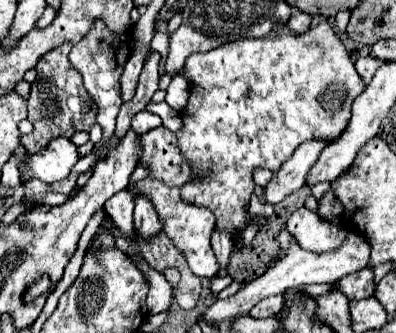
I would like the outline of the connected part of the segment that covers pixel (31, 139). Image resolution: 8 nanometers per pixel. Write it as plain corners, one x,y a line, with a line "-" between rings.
64,42
62,46
44,54
36,64
38,80
32,82
28,96
28,120
34,126
34,132
24,134
24,138
20,140
28,154
40,152
52,138
58,136
72,138
74,132
78,130
90,132
90,128
96,124
94,102
90,100
90,94
82,86
82,76
78,76
78,72
72,68
68,60
70,48
72,48
70,42

